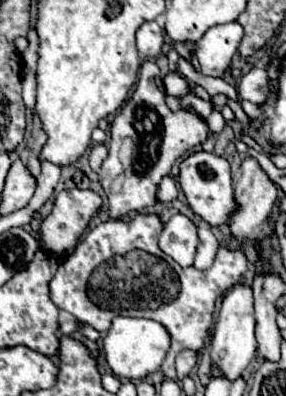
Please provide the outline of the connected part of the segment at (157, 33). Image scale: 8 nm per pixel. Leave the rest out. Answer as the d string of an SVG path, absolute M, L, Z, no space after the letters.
M143 21L137 29L137 49L147 59L155 59L161 55L161 47L165 43L163 29L157 21Z

